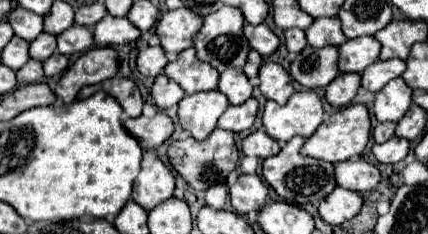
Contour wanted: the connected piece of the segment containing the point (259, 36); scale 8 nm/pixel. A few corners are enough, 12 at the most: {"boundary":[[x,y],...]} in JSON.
{"boundary":[[244,23],[244,35],[262,57],[276,53],[280,39],[262,23]]}

